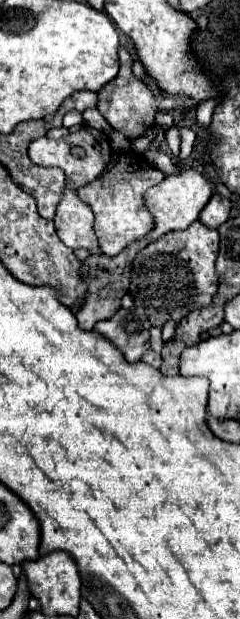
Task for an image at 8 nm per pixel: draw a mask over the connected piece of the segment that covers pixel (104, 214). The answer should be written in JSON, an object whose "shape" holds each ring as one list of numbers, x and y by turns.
{"shape":[[123,151,113,157,113,161,105,167,105,171,93,183,89,183,77,191,79,199,85,201,91,207,91,211,95,213,95,227,93,229,99,239,99,249,105,255,115,257,127,245,143,239,149,231,153,231,155,217,145,207,143,195,149,187,157,185,163,177,165,175,159,169,155,169,153,165,149,165,147,159,141,157,141,153]]}

